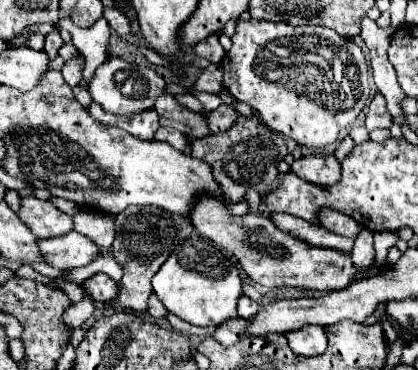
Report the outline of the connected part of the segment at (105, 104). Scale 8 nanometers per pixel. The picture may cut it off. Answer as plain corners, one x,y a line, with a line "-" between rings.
108,58
102,66
96,68
88,92
92,100
104,108
104,112
116,116
132,116
144,110
152,110
156,98
166,92
166,82
150,66
124,62
122,58

